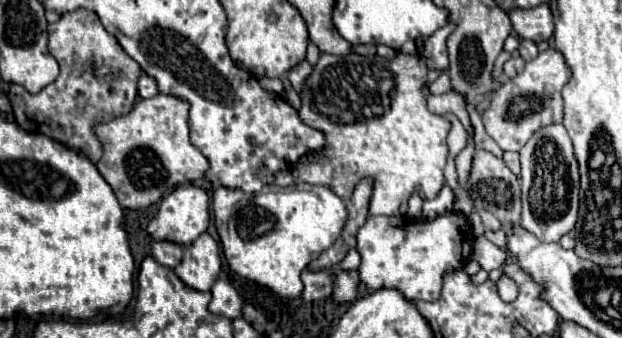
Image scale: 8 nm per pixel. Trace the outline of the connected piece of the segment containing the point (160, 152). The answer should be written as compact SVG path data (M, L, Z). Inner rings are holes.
M157 94L149 100L139 100L133 106L133 110L125 116L117 116L105 124L95 124L93 130L103 144L103 156L95 166L115 192L123 210L143 210L161 200L169 190L175 190L177 186L187 182L195 182L209 170L207 158L189 140L187 118L189 118L187 102L181 102L179 98L173 96Z

